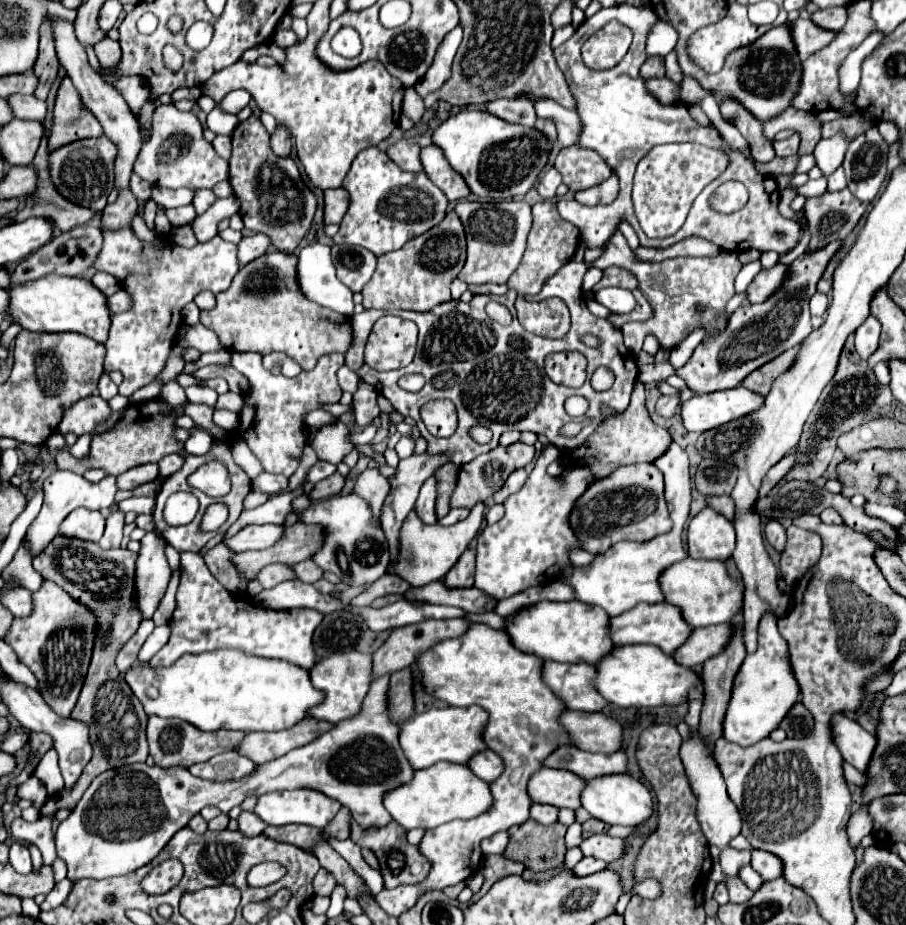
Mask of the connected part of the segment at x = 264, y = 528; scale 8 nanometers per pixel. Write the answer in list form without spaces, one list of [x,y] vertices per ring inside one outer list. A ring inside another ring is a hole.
[[[262,524],[262,526],[246,526],[242,528],[234,538],[230,538],[226,544],[234,552],[244,550],[266,550],[272,548],[284,534],[284,526],[280,524]]]

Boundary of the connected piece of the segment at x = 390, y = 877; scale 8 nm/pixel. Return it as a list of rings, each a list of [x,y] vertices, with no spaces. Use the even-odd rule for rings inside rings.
[[[352,822],[352,836],[350,838],[356,844],[366,846],[376,852],[380,866],[382,866],[382,876],[384,876],[386,888],[396,888],[400,884],[422,884],[422,880],[426,880],[426,876],[430,874],[430,862],[424,856],[420,856],[418,848],[406,840],[406,832],[408,830],[402,828],[398,822],[392,822],[380,830],[362,830],[362,828],[358,828],[356,822]]]

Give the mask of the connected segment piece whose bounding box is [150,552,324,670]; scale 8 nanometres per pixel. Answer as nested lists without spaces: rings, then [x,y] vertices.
[[[194,552],[180,554],[180,586],[176,594],[176,610],[170,620],[170,640],[150,660],[150,666],[170,666],[182,654],[202,654],[220,648],[236,648],[248,656],[276,658],[310,670],[316,664],[312,636],[324,614],[314,608],[272,610],[258,604],[242,604],[240,596],[226,590],[206,568],[206,562]]]

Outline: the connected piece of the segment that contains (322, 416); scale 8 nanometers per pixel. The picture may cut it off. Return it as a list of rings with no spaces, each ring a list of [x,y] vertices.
[[[316,410],[316,412],[306,412],[304,420],[306,420],[306,426],[318,426],[318,428],[322,428],[322,426],[326,426],[326,424],[336,422],[336,418],[334,418],[334,416],[330,416],[330,414],[322,412],[322,410]]]

